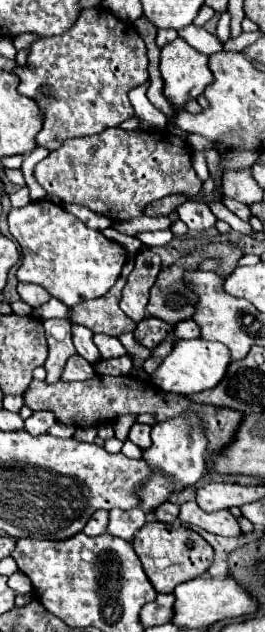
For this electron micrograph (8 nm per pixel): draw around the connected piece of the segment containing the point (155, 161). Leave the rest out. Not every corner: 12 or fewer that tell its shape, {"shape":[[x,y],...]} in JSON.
{"shape":[[105,129],[35,165],[61,201],[111,221],[203,185],[169,131]]}

